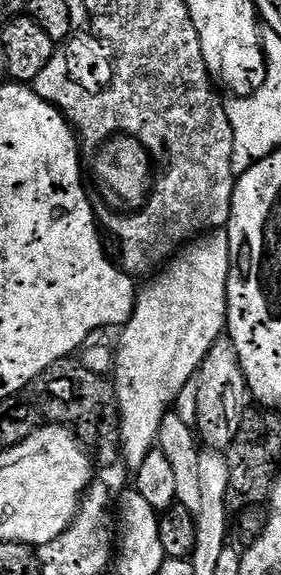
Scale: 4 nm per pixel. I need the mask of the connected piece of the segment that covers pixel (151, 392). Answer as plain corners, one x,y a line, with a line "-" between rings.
214,230
204,233
192,242
184,245
148,281
149,285
144,289
143,287
137,293
137,301
133,303
133,313
128,322
120,329
121,341
115,344
115,359
113,361
113,371
111,379
113,388
117,391
117,408
121,412
121,455
123,457
123,464
129,467
129,470
135,470
139,466
143,466
143,458
147,458
149,452
154,451
157,435
159,434
159,426
161,419
170,412
174,407
177,395
180,390
184,388
185,384
192,381
196,377
202,362
205,360
206,354
211,350
211,346
215,341
223,335
227,328
227,321
229,319
229,307
227,306
227,282
229,281
229,233
225,230

